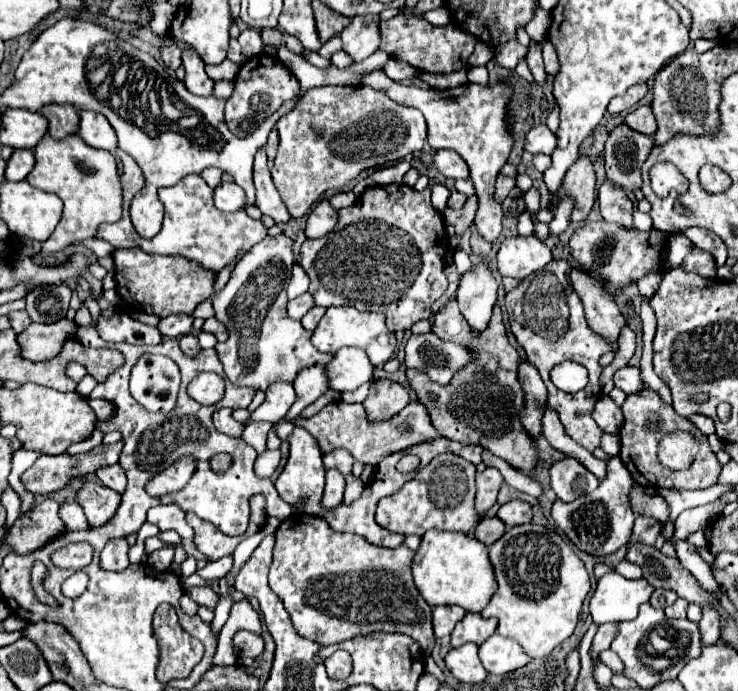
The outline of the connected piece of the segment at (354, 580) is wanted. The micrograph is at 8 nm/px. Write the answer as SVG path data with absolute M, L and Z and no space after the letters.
M298 513L282 521L276 531L274 559L268 573L268 583L290 613L294 629L306 639L322 645L334 645L374 631L404 633L418 641L420 647L430 655L436 643L432 629L432 607L422 599L420 591L414 585L412 559L414 551L406 545L396 549L374 547L358 535L330 531L330 525L324 519Z

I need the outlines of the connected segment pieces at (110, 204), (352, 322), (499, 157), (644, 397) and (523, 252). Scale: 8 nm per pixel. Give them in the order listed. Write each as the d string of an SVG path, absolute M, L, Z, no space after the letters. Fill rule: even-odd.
M48 135L34 149L36 165L28 175L28 183L42 191L50 191L58 195L64 203L64 213L50 235L42 243L42 255L59 252L60 249L86 241L98 233L98 219L102 223L116 223L122 217L122 185L120 173L116 165L116 157L108 151L94 151L82 143L80 135L70 135L70 139L62 139L62 143L54 143ZM54 237L54 239L52 239Z
M344 305L344 307L328 307L326 315L318 323L316 331L312 333L312 343L318 351L322 353L336 353L342 347L360 347L368 353L372 363L376 367L384 365L396 349L396 337L394 333L386 327L386 321L378 313L362 313L356 307Z
M382 71L368 73L362 77L360 85L372 87L376 91L384 91L398 105L418 109L428 123L428 143L432 149L454 149L470 167L470 179L474 181L476 195L480 197L480 207L476 213L476 227L484 235L486 241L494 241L502 233L502 205L492 199L494 181L498 171L508 161L514 139L510 133L510 123L506 121L508 103L514 95L514 89L508 81L500 81L494 85L476 85L466 83L454 89L432 89L432 87L416 87L416 85L400 85L388 79Z
M648 385L626 397L622 405L624 423L620 427L620 459L628 467L632 479L642 487L654 487L654 489L706 489L714 483L718 483L718 475L722 465L718 463L716 455L710 451L710 447L704 443L702 451L698 451L698 459L694 459L694 467L690 471L666 471L658 463L658 457L654 455L654 447L658 447L658 435L662 431L674 431L674 427L682 427L686 423L686 417L680 417L672 405L664 403L662 397L652 391Z
M508 237L498 251L498 269L502 277L526 279L534 271L544 269L552 261L552 253L538 237Z

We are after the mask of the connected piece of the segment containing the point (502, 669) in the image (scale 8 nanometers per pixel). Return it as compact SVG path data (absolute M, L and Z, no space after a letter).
M494 633L486 643L480 645L480 661L488 673L504 675L530 663L530 657L516 641Z

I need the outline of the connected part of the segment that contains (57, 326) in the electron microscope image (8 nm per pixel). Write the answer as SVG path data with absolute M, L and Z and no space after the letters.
M62 319L58 323L32 323L28 329L24 329L18 335L20 345L20 357L26 361L48 361L54 359L64 347L68 339L76 333L76 323Z

